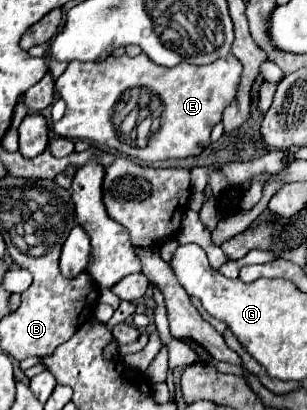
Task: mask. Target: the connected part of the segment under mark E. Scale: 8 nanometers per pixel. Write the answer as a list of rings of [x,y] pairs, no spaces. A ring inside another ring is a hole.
[[[143,53],[137,57],[111,55],[101,63],[71,63],[55,81],[55,93],[67,107],[53,131],[59,137],[89,141],[95,147],[113,149],[143,163],[193,157],[211,143],[211,129],[221,121],[225,107],[237,95],[241,71],[243,65],[233,55],[201,67],[179,63],[173,69],[155,65]],[[141,91],[153,95],[153,103],[149,99],[143,101],[139,97]],[[143,111],[147,111],[147,117],[155,115],[147,139],[139,139],[135,131]]]

